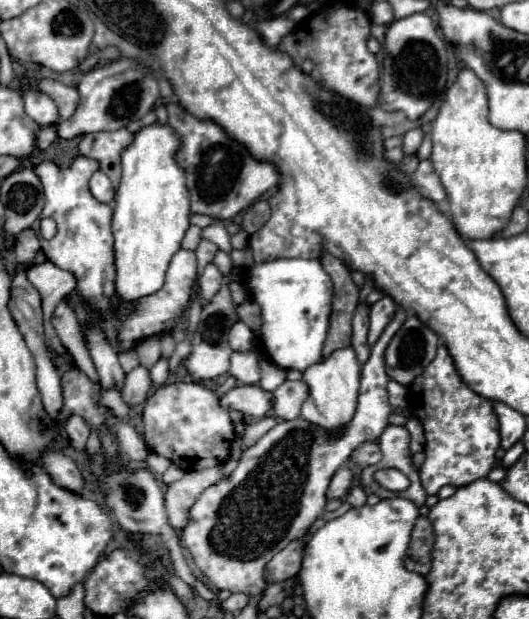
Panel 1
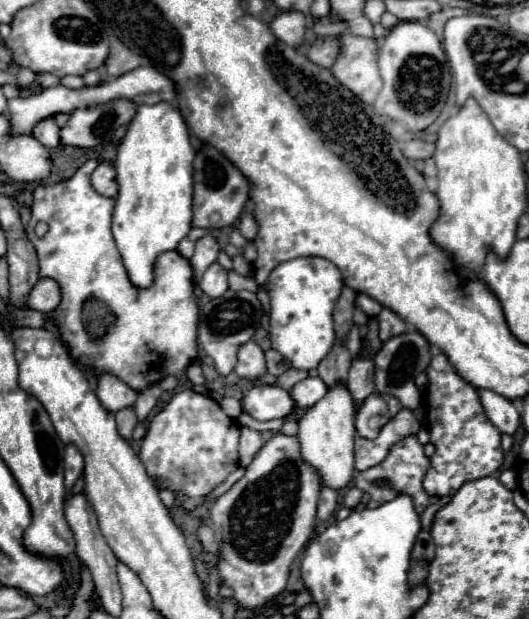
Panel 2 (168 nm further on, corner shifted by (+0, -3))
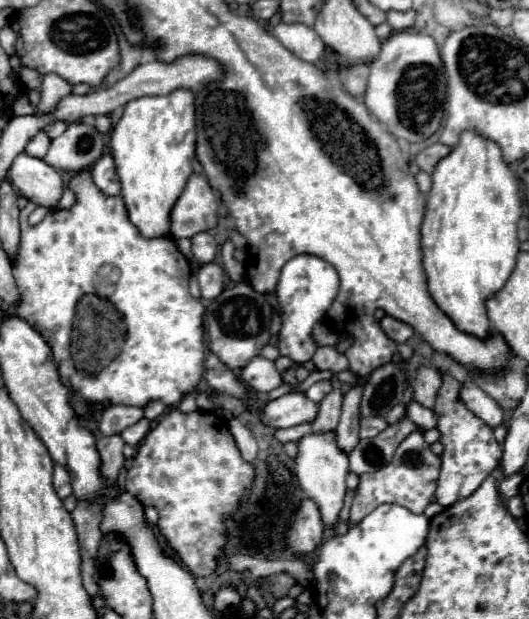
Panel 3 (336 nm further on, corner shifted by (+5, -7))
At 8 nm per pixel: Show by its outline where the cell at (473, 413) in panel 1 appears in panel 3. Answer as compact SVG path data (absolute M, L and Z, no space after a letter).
M441 373L443 383L437 393L437 403L433 407L437 415L437 429L441 433L439 441L443 443L443 455L441 455L441 473L435 489L437 503L443 507L453 505L461 497L469 497L485 479L491 475L491 471L501 461L501 445L493 437L493 429L485 425L481 419L477 419L467 405L461 401L459 391L461 383L453 379L449 373Z

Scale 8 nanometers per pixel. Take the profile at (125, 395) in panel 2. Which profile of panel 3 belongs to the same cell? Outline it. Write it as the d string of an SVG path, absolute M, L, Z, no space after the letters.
M109 405L101 413L99 431L101 431L101 435L121 433L125 427L137 423L141 417L143 417L143 409L141 407L133 407L133 405Z

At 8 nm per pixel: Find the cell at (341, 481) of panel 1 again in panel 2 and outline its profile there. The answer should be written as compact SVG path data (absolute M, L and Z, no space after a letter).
M324 487L320 491L320 499L318 499L318 519L328 521L334 515L336 505L338 505L338 493L334 489Z

